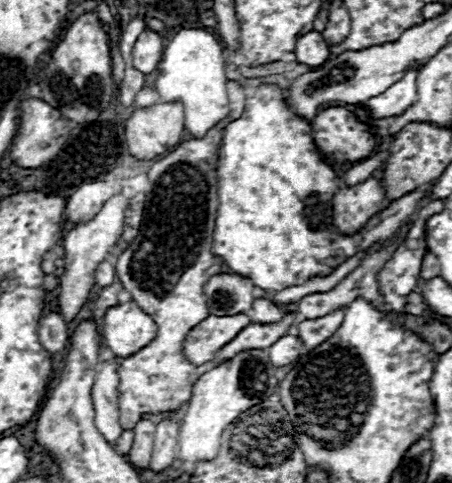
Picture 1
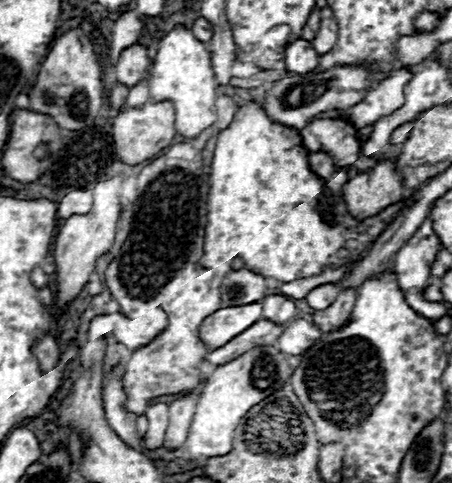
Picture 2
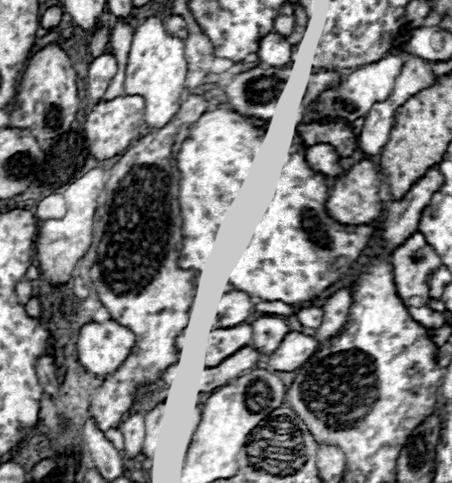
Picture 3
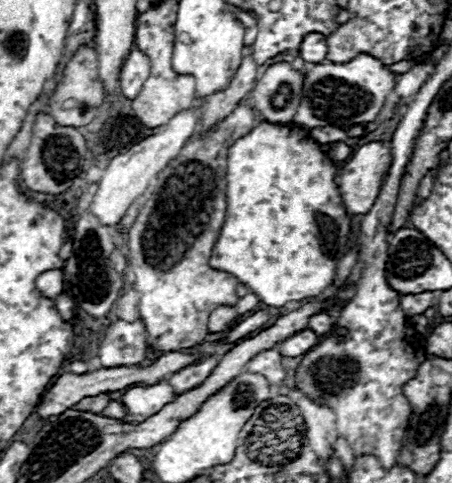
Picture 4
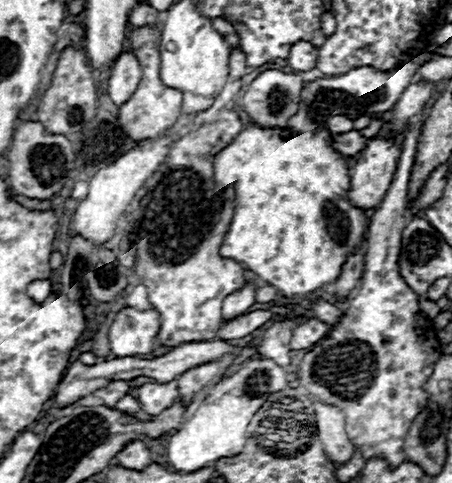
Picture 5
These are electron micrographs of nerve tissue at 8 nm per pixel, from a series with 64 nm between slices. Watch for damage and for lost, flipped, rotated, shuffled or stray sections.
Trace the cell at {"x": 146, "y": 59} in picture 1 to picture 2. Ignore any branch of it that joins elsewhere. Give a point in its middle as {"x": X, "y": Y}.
{"x": 133, "y": 62}

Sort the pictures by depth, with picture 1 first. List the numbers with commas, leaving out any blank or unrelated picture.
1, 2, 3, 5, 4

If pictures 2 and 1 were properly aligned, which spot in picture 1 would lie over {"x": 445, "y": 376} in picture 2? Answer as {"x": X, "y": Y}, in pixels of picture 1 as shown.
{"x": 433, "y": 385}

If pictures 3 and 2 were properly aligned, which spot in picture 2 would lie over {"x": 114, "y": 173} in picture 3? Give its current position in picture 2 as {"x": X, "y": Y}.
{"x": 145, "y": 173}

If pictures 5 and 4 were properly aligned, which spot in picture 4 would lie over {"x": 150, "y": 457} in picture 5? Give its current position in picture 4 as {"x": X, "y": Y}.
{"x": 139, "y": 465}

